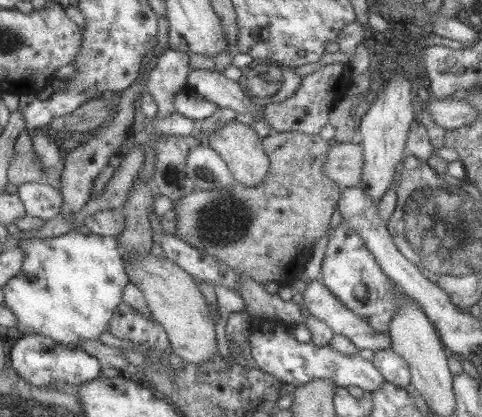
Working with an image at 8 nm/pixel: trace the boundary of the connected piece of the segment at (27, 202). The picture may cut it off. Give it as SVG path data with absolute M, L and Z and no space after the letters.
M43 180L17 186L17 196L25 213L32 217L47 220L61 213L62 196L59 188Z

